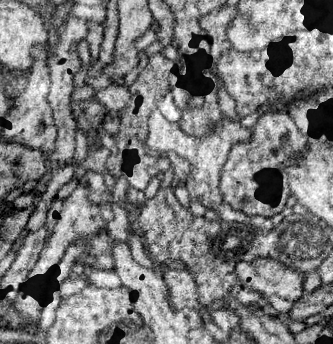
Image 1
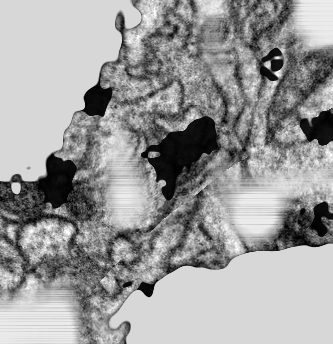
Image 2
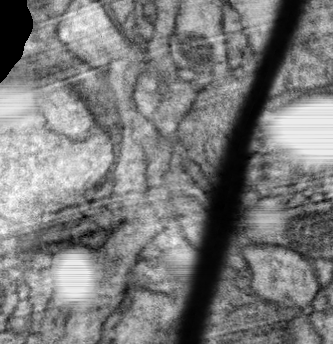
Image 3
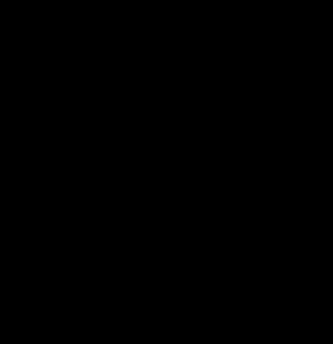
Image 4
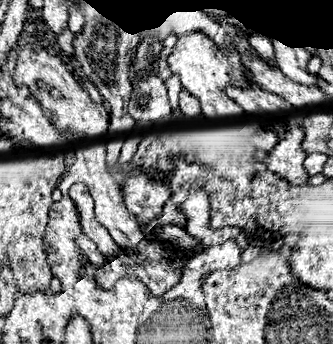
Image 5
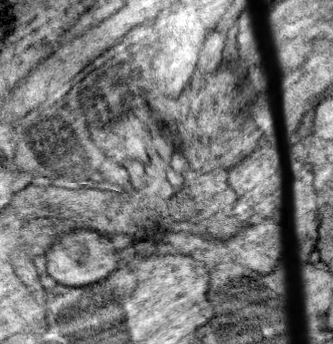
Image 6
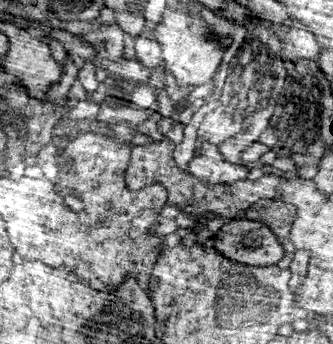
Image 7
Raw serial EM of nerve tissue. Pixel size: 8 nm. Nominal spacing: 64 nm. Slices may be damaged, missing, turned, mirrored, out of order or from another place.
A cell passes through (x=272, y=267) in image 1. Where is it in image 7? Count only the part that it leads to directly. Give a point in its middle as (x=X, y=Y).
(x=247, y=241)

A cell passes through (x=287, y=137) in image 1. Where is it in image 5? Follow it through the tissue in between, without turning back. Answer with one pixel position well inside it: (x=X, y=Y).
(x=328, y=134)

